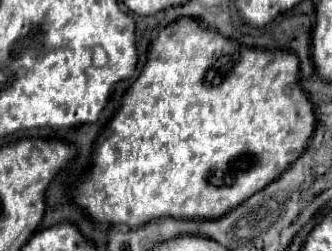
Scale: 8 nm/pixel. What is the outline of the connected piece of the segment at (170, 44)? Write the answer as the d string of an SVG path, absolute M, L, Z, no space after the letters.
M180 17L178 21L164 27L156 41L152 41L148 51L148 63L142 69L136 83L126 91L120 109L116 111L114 119L106 125L106 129L98 135L94 143L94 167L84 177L84 181L74 183L74 201L90 213L92 219L98 223L124 223L128 227L140 227L152 219L158 217L200 217L200 219L212 219L222 217L224 213L238 207L242 201L246 201L256 191L264 189L268 183L278 179L308 147L316 125L316 107L308 99L306 91L300 87L300 61L298 55L286 49L254 49L240 45L238 41L222 37L218 31L212 31L204 27L194 17Z

